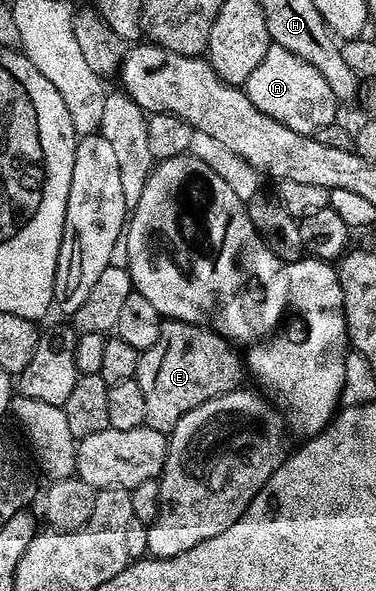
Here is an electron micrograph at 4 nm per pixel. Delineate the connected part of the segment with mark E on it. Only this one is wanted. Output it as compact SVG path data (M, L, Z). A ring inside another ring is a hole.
M163 321L160 328L160 338L152 348L141 351L138 356L138 373L140 392L144 392L145 425L153 430L169 432L174 425L192 408L204 404L209 398L224 396L228 392L239 389L243 385L244 358L241 353L225 338L221 338L216 331L202 324L192 322Z

